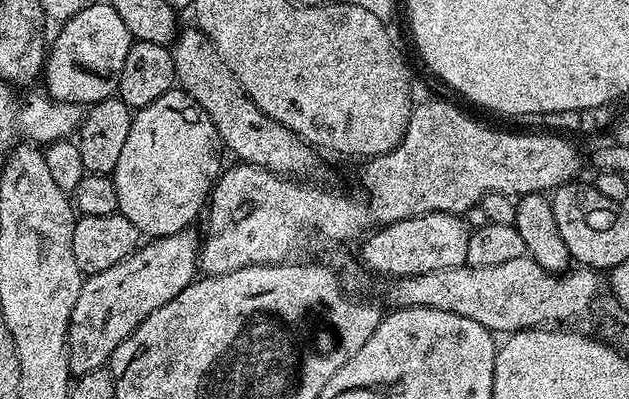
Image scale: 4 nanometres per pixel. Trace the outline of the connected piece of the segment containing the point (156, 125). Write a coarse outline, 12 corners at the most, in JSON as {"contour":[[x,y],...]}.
{"contour":[[172,90],[134,112],[112,179],[146,238],[203,215],[212,118]]}

